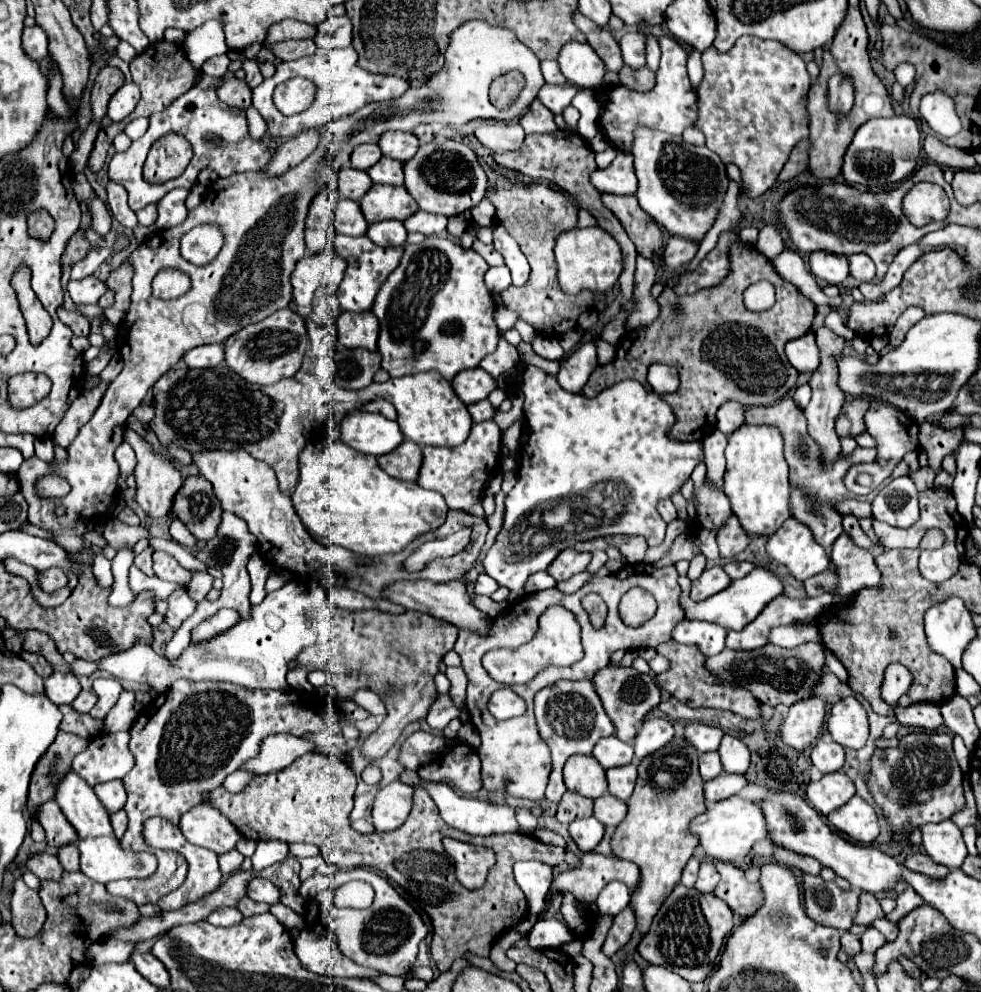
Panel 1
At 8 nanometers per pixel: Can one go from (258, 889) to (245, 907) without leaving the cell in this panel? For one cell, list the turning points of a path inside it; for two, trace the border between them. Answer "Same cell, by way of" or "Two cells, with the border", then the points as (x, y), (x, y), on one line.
Two cells, with the border (247, 896), (253, 899), (253, 901), (263, 902), (270, 906)

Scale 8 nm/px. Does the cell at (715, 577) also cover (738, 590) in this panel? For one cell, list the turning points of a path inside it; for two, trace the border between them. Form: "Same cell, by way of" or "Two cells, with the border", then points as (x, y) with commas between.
Two cells, with the border (692, 582), (690, 598), (693, 601), (701, 602), (727, 589), (727, 587), (729, 587), (729, 585), (732, 583), (732, 580)

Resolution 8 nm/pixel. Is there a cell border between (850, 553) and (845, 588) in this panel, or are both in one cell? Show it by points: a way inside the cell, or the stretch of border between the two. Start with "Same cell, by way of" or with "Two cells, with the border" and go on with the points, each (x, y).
Same cell, by way of (853, 571)

